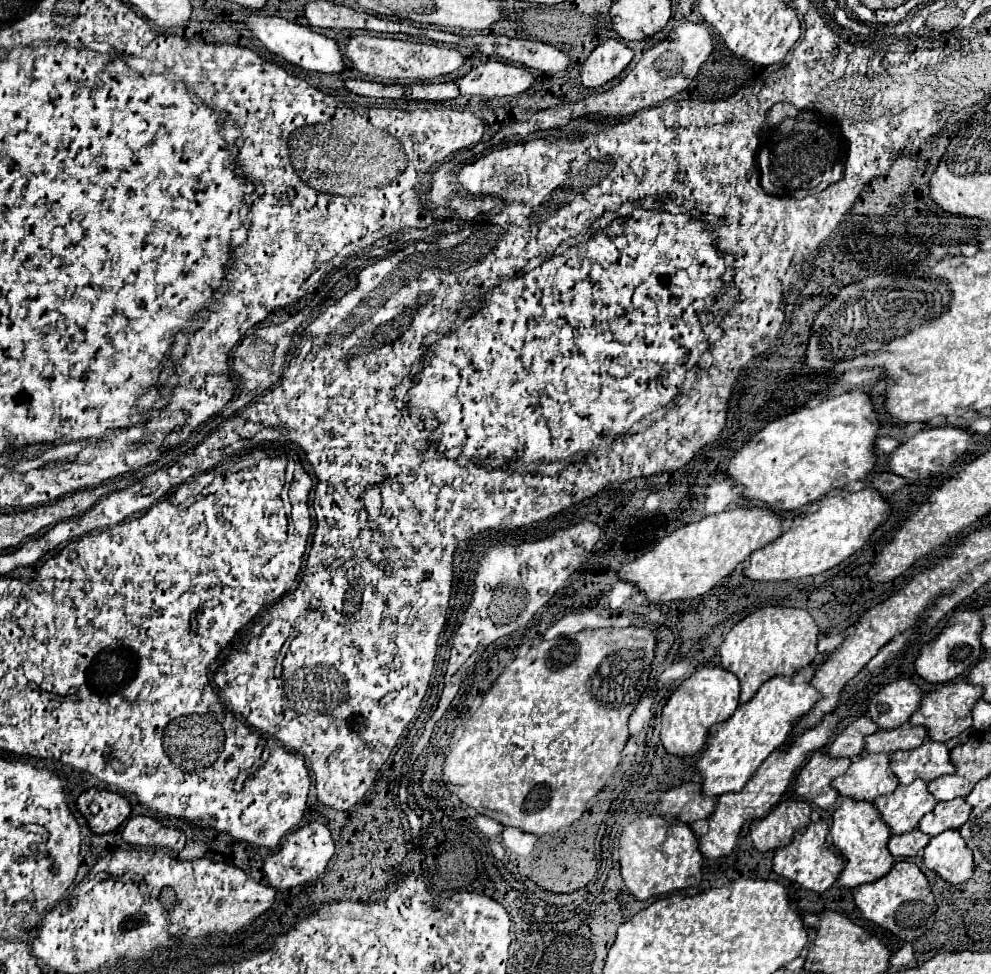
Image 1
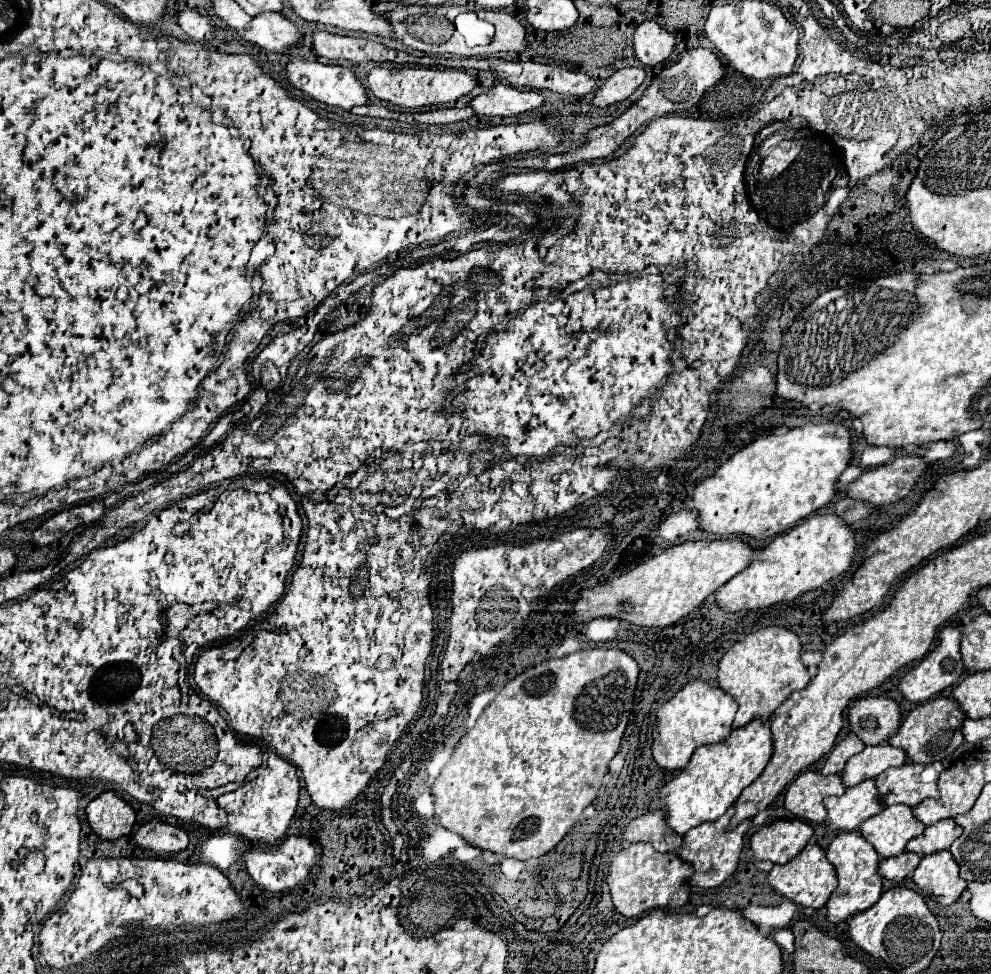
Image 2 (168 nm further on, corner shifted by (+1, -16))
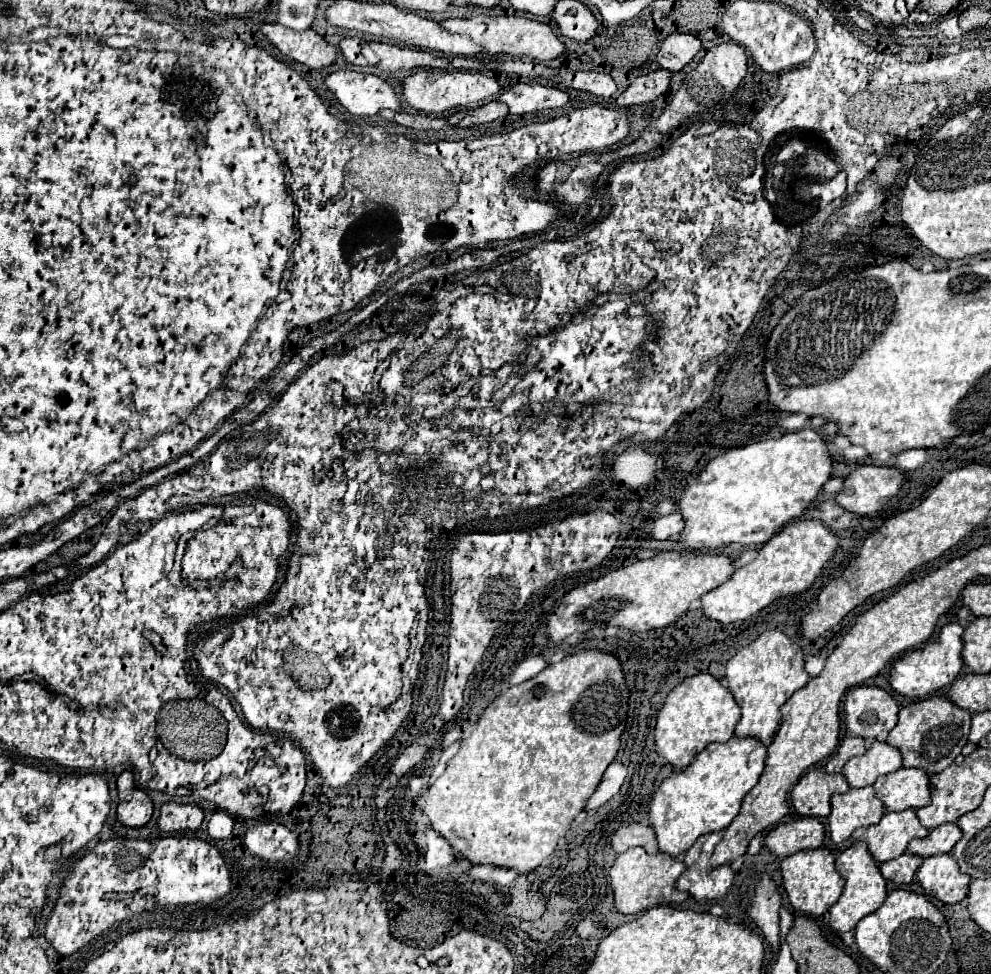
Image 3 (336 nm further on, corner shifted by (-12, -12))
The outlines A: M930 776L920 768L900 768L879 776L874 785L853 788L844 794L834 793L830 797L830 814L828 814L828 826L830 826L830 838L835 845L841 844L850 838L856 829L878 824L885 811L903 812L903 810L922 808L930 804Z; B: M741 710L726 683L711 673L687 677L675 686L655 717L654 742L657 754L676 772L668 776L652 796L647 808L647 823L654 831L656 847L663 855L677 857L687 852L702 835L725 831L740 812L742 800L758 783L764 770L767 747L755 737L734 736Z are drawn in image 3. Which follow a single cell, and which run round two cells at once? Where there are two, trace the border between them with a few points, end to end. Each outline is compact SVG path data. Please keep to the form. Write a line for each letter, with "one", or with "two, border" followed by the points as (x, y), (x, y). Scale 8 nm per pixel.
A: two, border (873, 785), (875, 796), (885, 810)
B: two, border (734, 736), (723, 742), (713, 741), (709, 743), (685, 768), (676, 771)

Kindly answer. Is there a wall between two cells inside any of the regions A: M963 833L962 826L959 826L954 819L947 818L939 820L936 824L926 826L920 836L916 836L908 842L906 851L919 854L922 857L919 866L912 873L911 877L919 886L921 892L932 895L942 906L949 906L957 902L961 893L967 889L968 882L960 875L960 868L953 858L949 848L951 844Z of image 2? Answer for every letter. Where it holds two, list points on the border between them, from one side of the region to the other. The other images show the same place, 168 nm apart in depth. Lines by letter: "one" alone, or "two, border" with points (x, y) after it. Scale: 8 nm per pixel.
A: two, border (948, 849), (940, 849), (921, 856)

